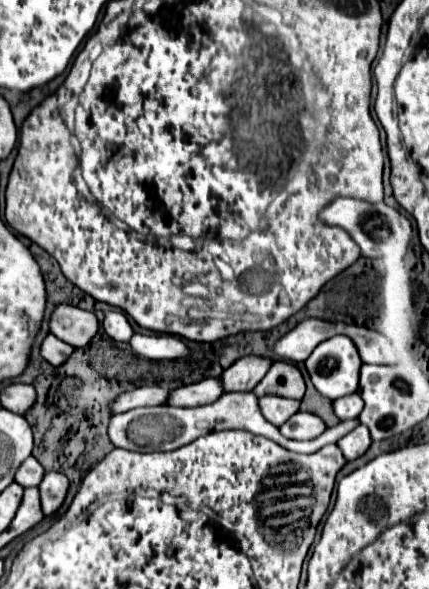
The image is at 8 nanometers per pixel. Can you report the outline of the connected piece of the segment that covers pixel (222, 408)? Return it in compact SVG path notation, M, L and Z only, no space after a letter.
M244 391L244 393L224 393L216 403L210 403L204 407L194 407L194 409L180 409L180 407L170 407L170 405L132 409L132 411L126 411L126 413L112 417L108 435L116 447L140 451L140 453L150 453L150 451L174 451L174 449L184 447L184 445L192 443L194 439L198 439L206 433L212 433L212 431L244 429L244 431L250 431L254 435L262 435L262 437L268 437L272 441L278 441L284 449L290 449L294 453L316 453L318 449L322 449L328 443L338 443L338 439L348 435L358 425L360 425L358 419L342 421L336 427L326 429L326 433L322 433L316 439L290 441L280 433L278 427L274 427L272 423L268 423L264 419L264 415L260 413L260 407L258 407L258 397L252 391Z

